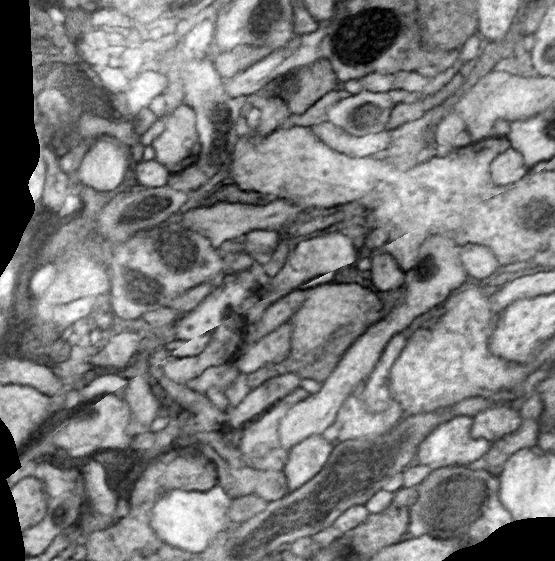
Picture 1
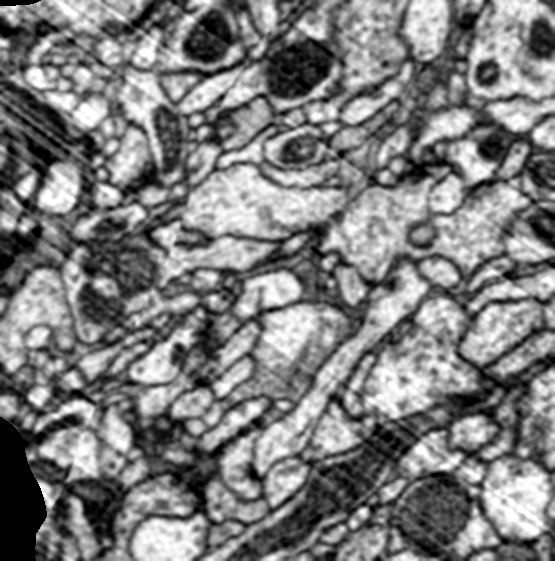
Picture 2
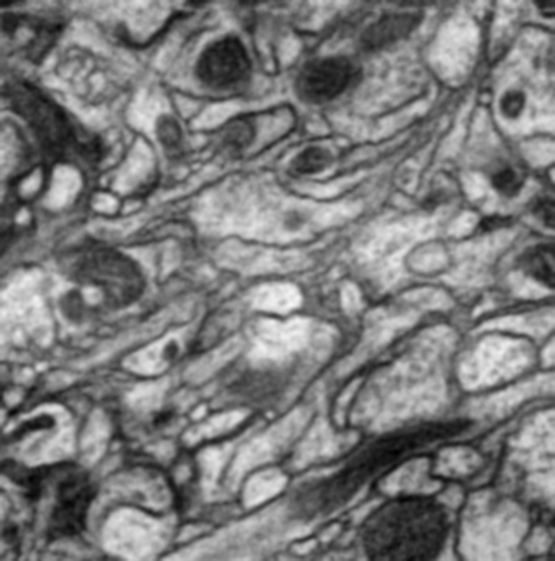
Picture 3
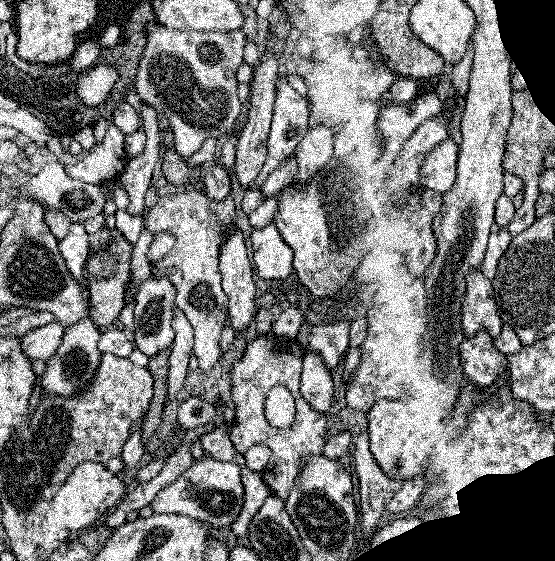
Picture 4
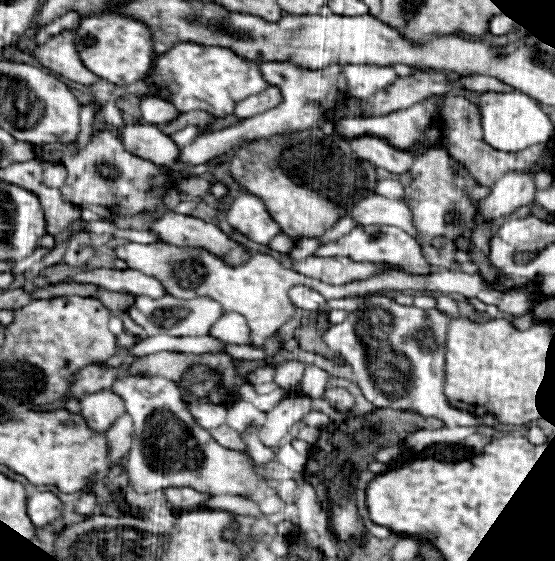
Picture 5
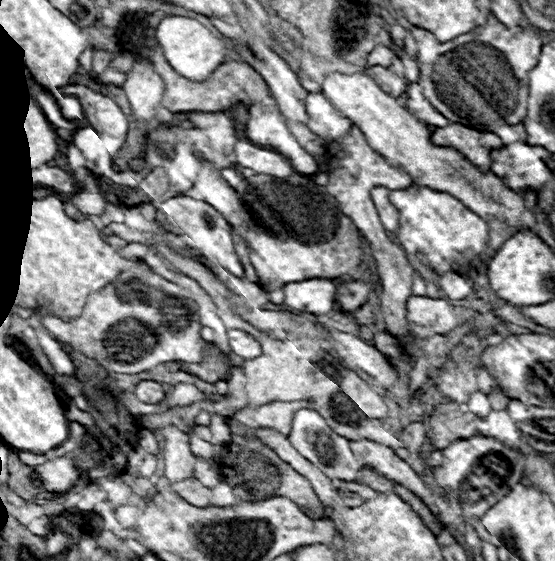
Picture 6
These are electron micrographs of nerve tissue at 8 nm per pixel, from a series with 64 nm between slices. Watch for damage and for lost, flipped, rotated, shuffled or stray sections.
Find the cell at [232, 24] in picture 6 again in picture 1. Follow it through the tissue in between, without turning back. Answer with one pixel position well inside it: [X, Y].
[245, 507]

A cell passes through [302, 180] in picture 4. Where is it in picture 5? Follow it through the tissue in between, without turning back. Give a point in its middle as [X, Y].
[376, 209]

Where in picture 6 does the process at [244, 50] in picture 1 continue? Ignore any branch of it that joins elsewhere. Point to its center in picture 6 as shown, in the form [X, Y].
[194, 492]

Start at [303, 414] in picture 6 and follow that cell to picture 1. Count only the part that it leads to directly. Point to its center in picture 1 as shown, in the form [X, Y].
[366, 112]

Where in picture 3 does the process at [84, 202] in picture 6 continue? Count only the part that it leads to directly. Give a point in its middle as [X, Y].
[27, 379]

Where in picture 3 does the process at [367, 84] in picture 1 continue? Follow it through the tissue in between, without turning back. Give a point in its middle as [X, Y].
[389, 43]

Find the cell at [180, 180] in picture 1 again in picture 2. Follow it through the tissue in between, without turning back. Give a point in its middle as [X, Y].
[150, 196]

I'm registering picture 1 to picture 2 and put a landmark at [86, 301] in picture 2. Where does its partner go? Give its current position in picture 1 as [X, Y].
[126, 277]

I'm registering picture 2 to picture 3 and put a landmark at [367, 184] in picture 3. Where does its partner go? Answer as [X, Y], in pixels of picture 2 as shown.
[352, 167]

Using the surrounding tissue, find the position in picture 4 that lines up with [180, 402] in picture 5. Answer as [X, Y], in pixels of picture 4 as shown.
[77, 271]

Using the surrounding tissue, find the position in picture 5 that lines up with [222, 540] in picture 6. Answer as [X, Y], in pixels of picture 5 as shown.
[184, 453]

